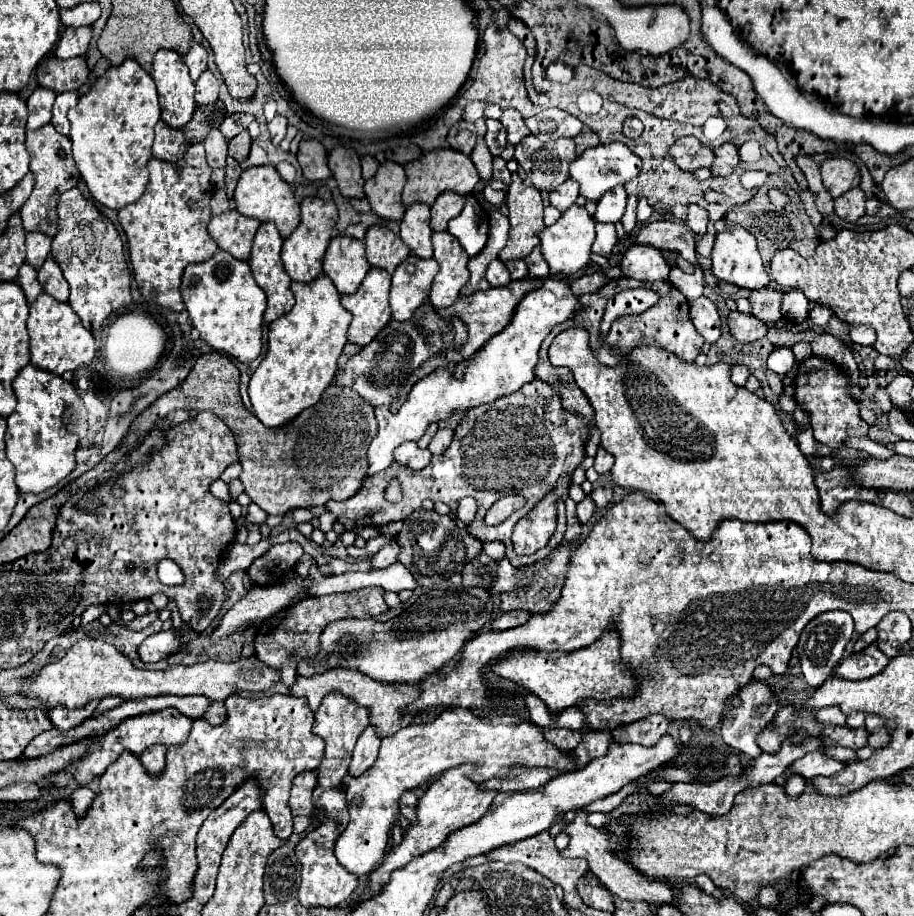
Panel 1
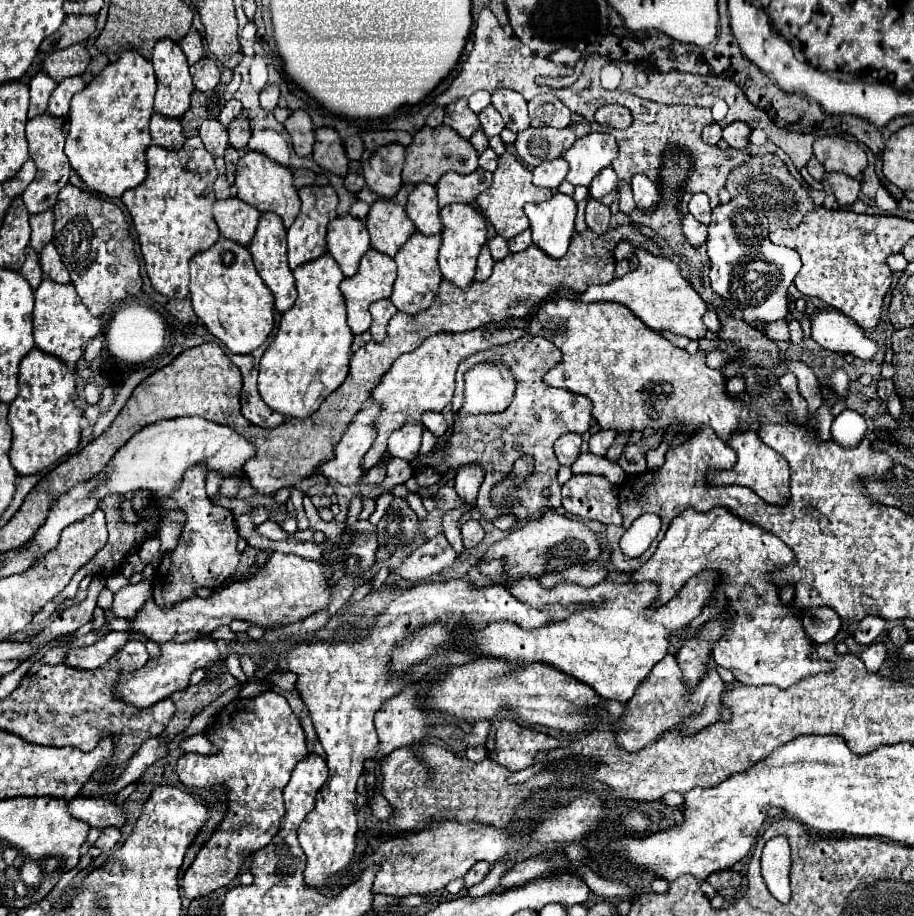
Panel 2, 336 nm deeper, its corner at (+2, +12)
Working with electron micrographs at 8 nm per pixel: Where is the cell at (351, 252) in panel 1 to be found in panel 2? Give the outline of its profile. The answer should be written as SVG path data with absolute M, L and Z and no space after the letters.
M351 215L333 219L327 231L327 249L339 263L345 277L355 275L361 257L369 249L369 233L365 223Z

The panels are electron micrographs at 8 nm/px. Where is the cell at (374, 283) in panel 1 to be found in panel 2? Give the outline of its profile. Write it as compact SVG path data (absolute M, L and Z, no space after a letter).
M369 249L363 257L361 257L361 267L353 277L345 277L341 281L341 291L345 295L347 301L347 319L349 319L349 327L353 333L363 333L369 329L371 325L371 313L369 313L369 305L373 301L385 299L391 295L393 291L393 281L395 281L395 273L397 273L397 265L393 261L393 257L383 255L375 249Z

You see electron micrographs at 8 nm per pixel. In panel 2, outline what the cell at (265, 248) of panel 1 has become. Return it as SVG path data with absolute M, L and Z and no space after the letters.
M263 213L257 225L257 233L249 245L249 251L253 255L253 263L257 267L257 273L261 275L263 283L271 289L275 297L275 309L277 311L289 311L297 299L297 289L293 281L293 273L287 265L287 239L285 239L285 227L277 213Z

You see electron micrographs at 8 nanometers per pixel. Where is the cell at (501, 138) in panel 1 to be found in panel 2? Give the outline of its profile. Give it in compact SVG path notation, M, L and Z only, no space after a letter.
M489 105L485 107L481 113L479 113L479 121L481 121L481 129L487 133L487 137L493 137L493 135L499 135L503 131L503 119L501 115Z

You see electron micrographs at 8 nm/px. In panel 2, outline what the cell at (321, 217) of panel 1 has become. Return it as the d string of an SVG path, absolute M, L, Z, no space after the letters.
M319 185L301 187L299 197L301 197L301 211L299 211L295 223L287 231L287 241L289 241L287 257L289 257L289 267L291 269L297 269L299 265L303 265L307 261L313 261L327 251L327 245L325 245L327 225L329 225L331 215L337 207L337 193L331 185L327 185L327 187L319 187Z

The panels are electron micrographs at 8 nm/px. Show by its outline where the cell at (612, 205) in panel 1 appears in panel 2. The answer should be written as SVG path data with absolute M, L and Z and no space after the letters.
M605 167L595 175L595 179L589 187L589 193L593 199L601 199L601 197L609 195L613 189L617 189L617 175L615 175L613 167Z

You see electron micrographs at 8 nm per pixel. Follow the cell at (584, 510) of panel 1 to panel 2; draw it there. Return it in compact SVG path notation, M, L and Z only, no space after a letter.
M577 475L563 485L563 509L575 517L621 525L619 505L617 487L603 475Z

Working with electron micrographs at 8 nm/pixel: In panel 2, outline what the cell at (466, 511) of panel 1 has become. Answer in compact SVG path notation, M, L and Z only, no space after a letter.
M471 463L467 467L461 467L457 477L455 477L455 491L459 497L463 497L467 501L467 505L475 505L475 497L477 497L477 491L483 483L483 477L485 477L485 469L477 463Z

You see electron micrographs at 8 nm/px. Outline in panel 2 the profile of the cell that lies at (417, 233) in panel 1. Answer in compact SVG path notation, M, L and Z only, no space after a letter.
M419 183L407 201L407 215L423 235L437 235L443 229L437 205L437 189L431 183Z

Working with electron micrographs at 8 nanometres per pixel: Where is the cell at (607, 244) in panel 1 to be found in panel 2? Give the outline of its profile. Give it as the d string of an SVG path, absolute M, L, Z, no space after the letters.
M589 199L587 201L587 213L585 213L585 221L589 225L591 231L603 235L609 229L609 221L611 221L611 211L609 207L605 207L603 203Z

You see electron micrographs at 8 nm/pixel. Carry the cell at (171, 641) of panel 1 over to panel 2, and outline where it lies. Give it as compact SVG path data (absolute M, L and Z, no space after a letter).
M111 631L101 641L89 647L71 647L63 663L73 669L97 669L105 665L127 643L127 639L129 633Z

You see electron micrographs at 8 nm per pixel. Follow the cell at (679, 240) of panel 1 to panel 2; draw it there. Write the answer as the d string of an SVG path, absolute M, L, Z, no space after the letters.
M685 215L685 219L683 219L683 233L693 247L707 241L707 225L695 221L695 217L691 217L691 215Z

